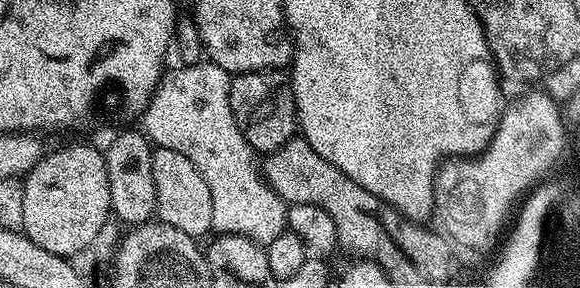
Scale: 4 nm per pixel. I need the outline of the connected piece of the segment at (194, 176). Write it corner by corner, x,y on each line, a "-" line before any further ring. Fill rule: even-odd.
156,147
152,152
152,164
156,194
155,218
166,225
174,225
174,229
182,229
182,233
193,237
209,234
212,231
214,204
210,202
210,189
206,186
206,181
202,181
202,173
194,169
190,157
174,153
174,149

